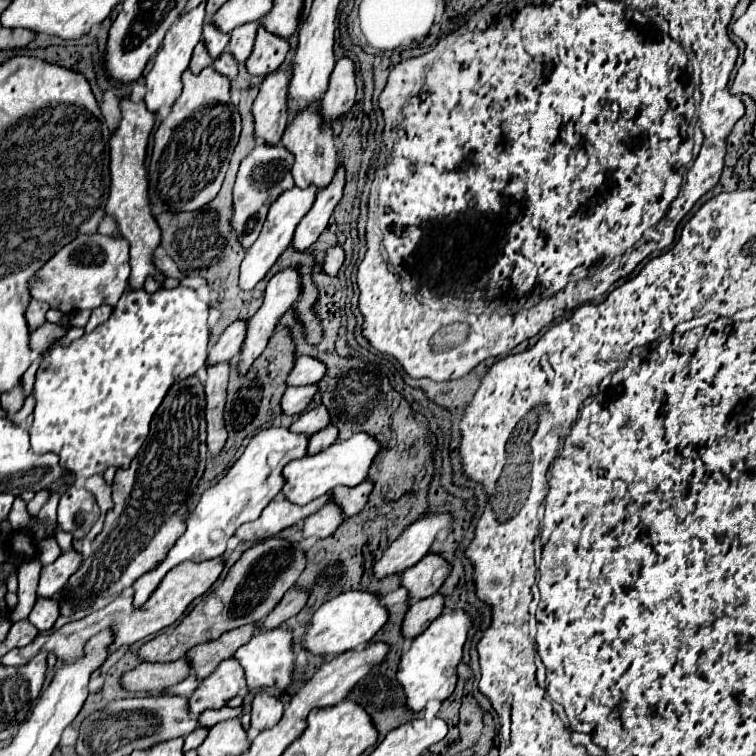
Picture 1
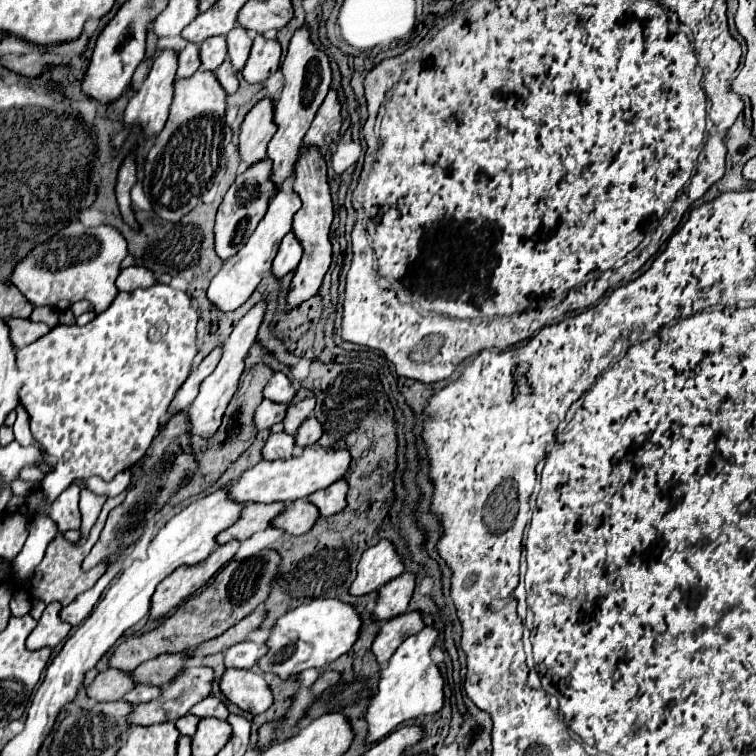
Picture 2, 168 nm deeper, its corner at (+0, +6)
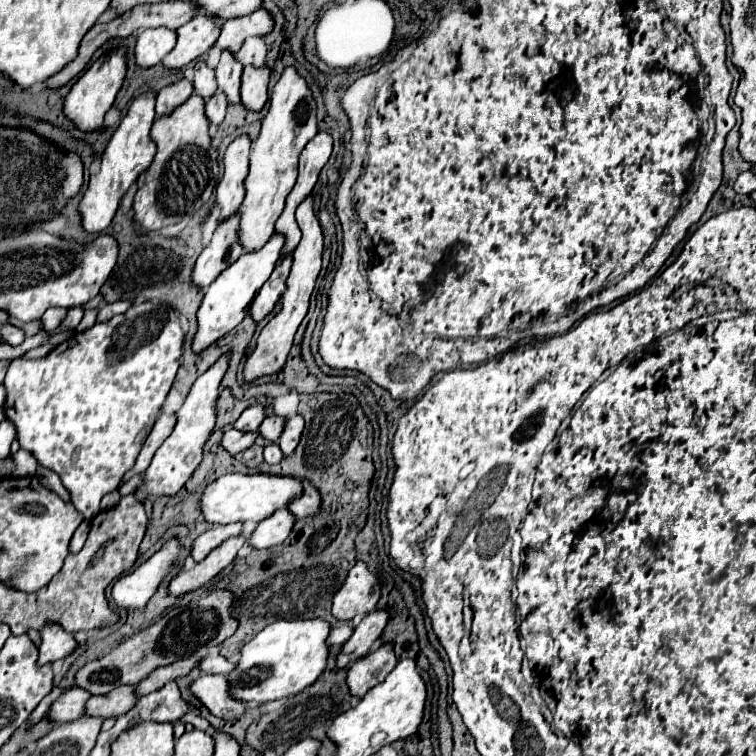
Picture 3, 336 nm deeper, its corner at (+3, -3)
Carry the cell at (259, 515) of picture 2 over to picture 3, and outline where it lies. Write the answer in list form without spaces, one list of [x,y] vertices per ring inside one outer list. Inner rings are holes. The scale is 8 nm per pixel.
[[[231,523],[231,525],[217,525],[211,527],[209,531],[201,533],[191,547],[191,559],[193,561],[201,561],[211,549],[215,549],[217,545],[221,545],[225,539],[235,537],[241,533],[241,523]]]

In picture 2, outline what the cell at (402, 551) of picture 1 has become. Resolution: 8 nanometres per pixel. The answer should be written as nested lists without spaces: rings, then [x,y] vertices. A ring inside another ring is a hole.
[[[380,540],[376,546],[368,548],[362,554],[358,564],[358,576],[350,586],[350,594],[362,596],[378,590],[388,580],[404,572],[404,562],[392,540]]]

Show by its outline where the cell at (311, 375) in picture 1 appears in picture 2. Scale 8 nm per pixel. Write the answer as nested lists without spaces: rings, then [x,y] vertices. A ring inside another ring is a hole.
[[[276,372],[264,388],[264,396],[274,402],[290,402],[296,396],[292,380],[284,372]]]

